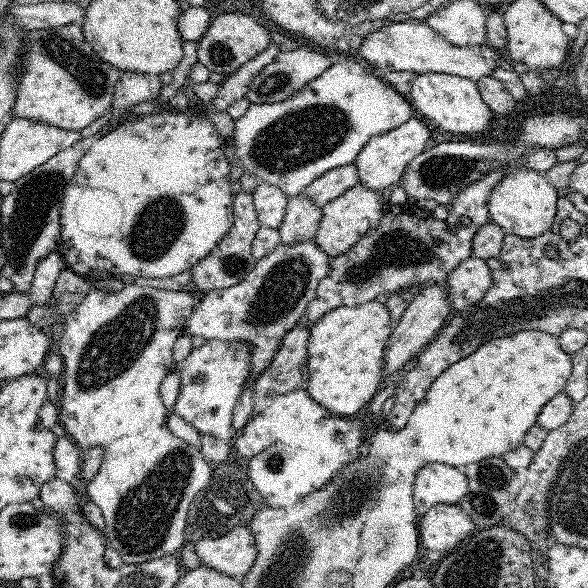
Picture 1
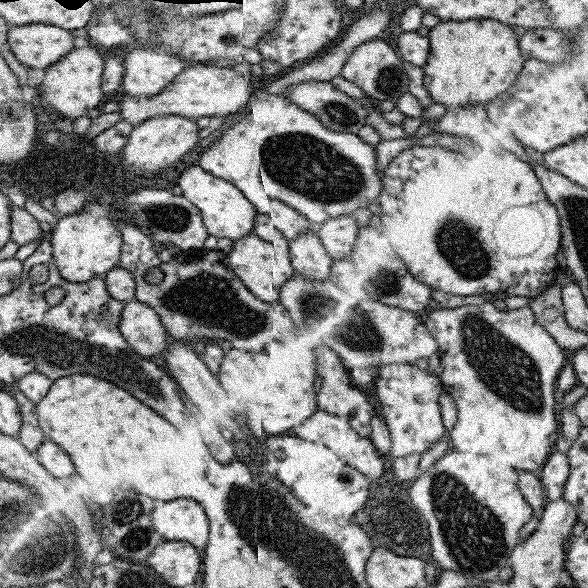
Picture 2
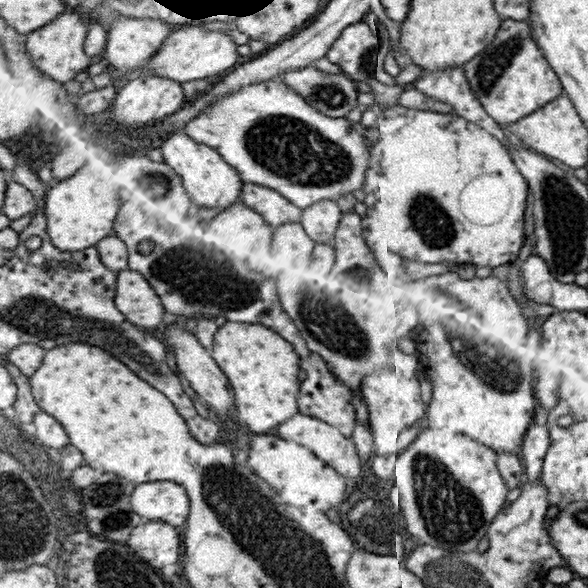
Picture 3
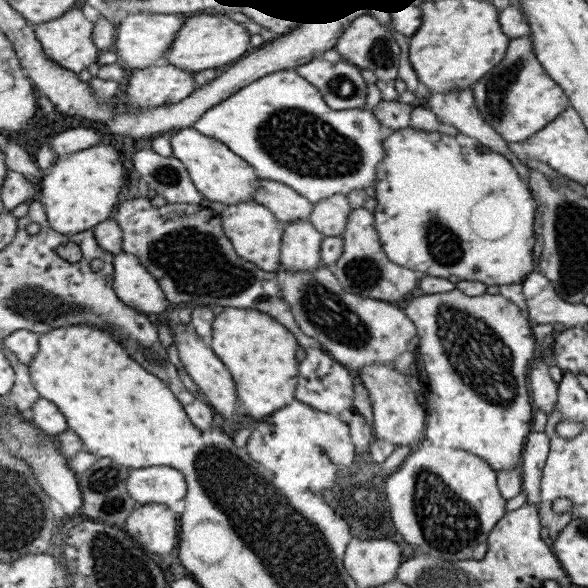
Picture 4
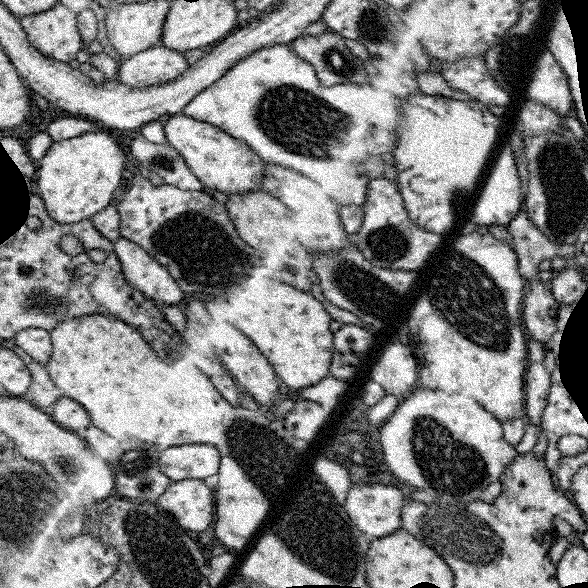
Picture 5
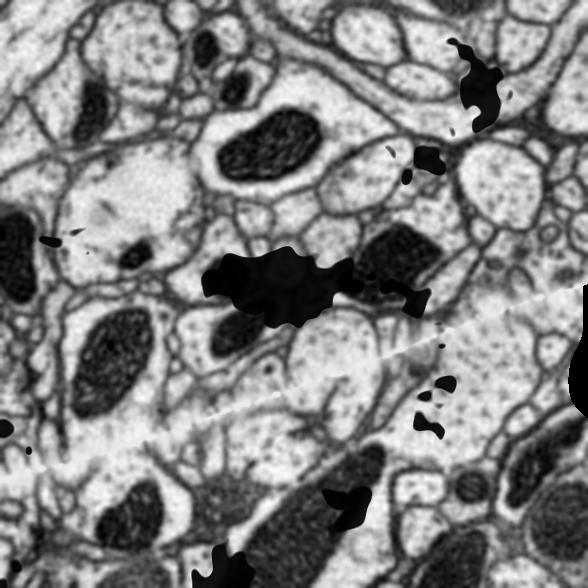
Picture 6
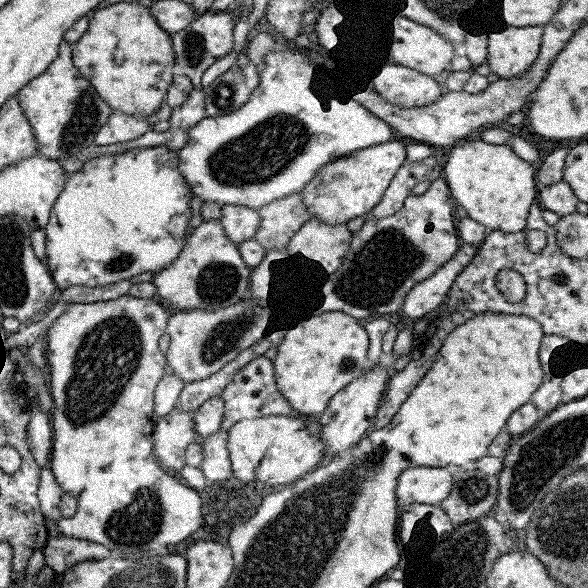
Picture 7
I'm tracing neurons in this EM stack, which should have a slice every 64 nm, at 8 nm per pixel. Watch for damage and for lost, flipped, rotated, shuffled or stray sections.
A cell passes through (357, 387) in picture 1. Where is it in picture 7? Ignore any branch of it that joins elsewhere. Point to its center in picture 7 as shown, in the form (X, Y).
(325, 351)

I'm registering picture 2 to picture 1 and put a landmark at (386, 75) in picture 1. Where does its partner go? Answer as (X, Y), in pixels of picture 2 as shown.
(218, 120)

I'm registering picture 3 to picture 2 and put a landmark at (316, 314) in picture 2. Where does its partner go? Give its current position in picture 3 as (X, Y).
(305, 298)

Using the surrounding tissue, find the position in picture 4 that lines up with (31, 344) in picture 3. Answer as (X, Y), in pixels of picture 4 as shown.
(24, 328)

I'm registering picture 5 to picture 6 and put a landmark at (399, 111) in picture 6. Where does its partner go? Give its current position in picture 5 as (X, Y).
(181, 95)

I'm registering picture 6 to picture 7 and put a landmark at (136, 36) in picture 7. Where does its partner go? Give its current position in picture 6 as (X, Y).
(142, 34)

